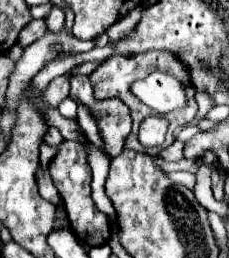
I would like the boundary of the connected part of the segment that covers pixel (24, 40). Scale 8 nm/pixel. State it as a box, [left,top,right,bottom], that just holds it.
[17,19,47,48]

